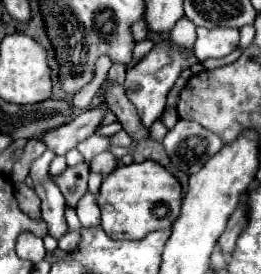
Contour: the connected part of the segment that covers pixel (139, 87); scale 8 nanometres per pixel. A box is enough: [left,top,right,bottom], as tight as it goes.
[125,41,197,129]

